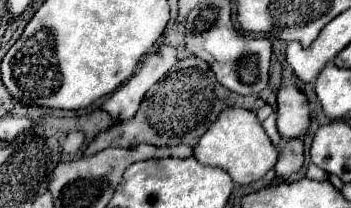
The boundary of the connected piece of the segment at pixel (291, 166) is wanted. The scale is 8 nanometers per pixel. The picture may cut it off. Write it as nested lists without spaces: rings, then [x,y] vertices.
[[[301,138],[285,140],[285,146],[279,148],[279,160],[275,164],[277,176],[291,176],[303,166],[303,142]]]

